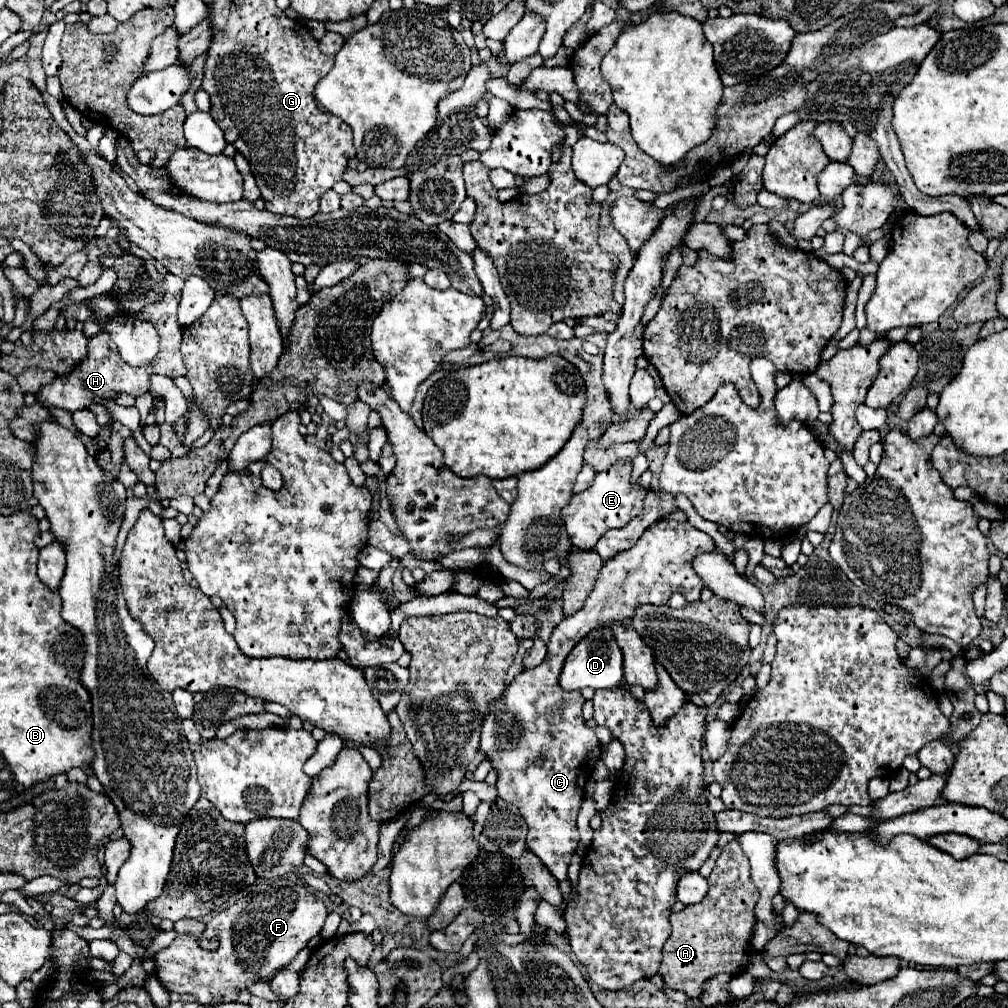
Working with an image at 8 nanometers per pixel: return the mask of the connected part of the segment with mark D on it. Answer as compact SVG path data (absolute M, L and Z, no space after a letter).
M604 628L600 630L592 630L590 634L586 634L576 646L574 650L566 656L562 672L560 672L560 688L562 690L582 690L586 686L600 690L600 688L614 688L624 680L622 674L622 656L620 656L620 648L616 644L616 640L612 640L612 636L608 636L608 632L604 632Z

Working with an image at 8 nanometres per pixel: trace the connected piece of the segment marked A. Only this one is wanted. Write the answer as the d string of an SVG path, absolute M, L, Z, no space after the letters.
M736 840L722 848L708 884L710 892L700 904L686 906L682 912L670 916L672 934L664 942L658 968L658 974L668 988L680 990L690 998L698 998L702 994L702 984L716 974L726 972L736 976L746 972L746 966L750 964L750 938L756 924L754 906L760 894L752 884L748 858Z

